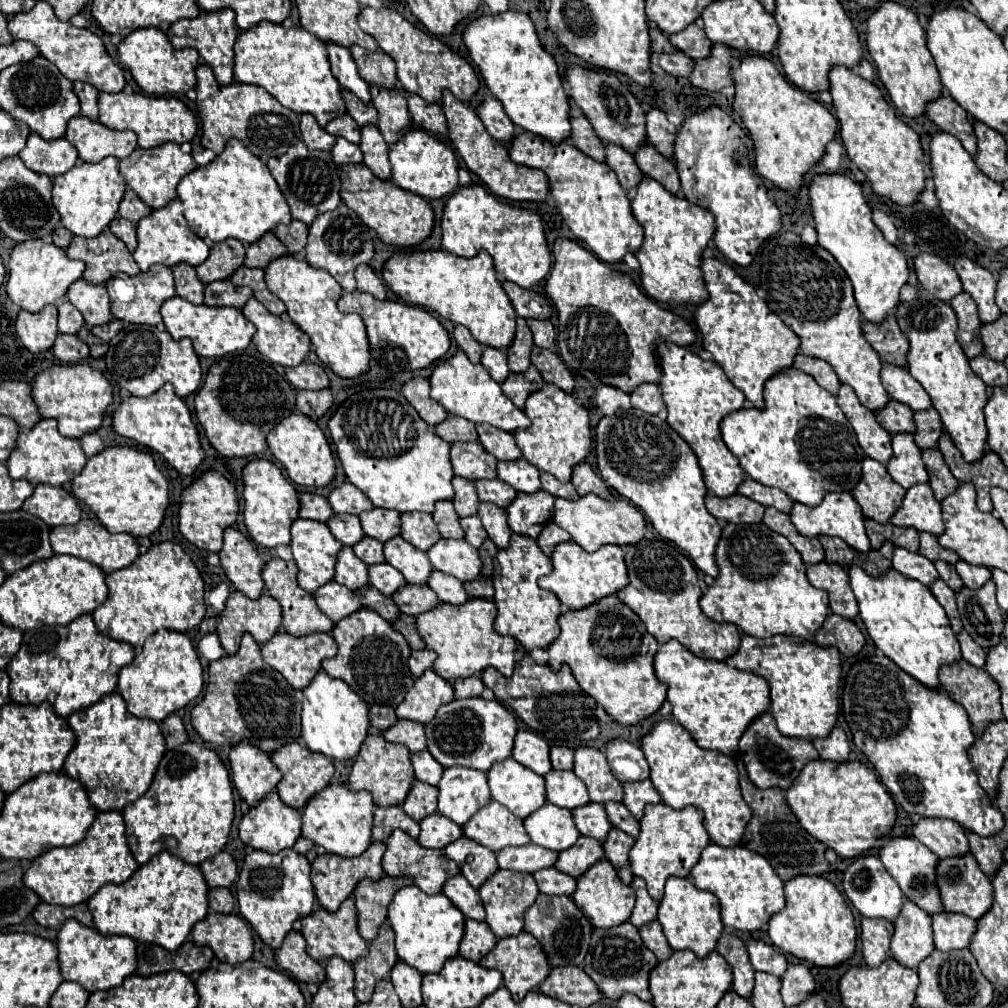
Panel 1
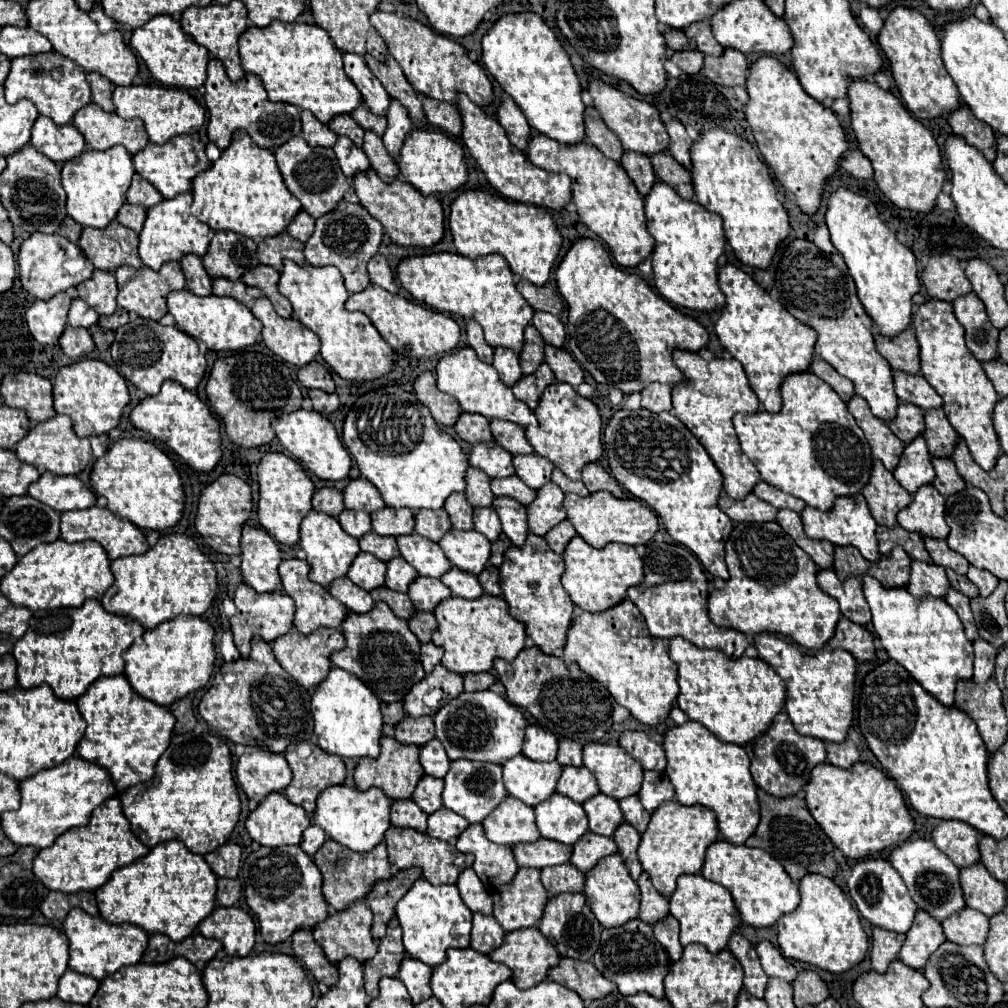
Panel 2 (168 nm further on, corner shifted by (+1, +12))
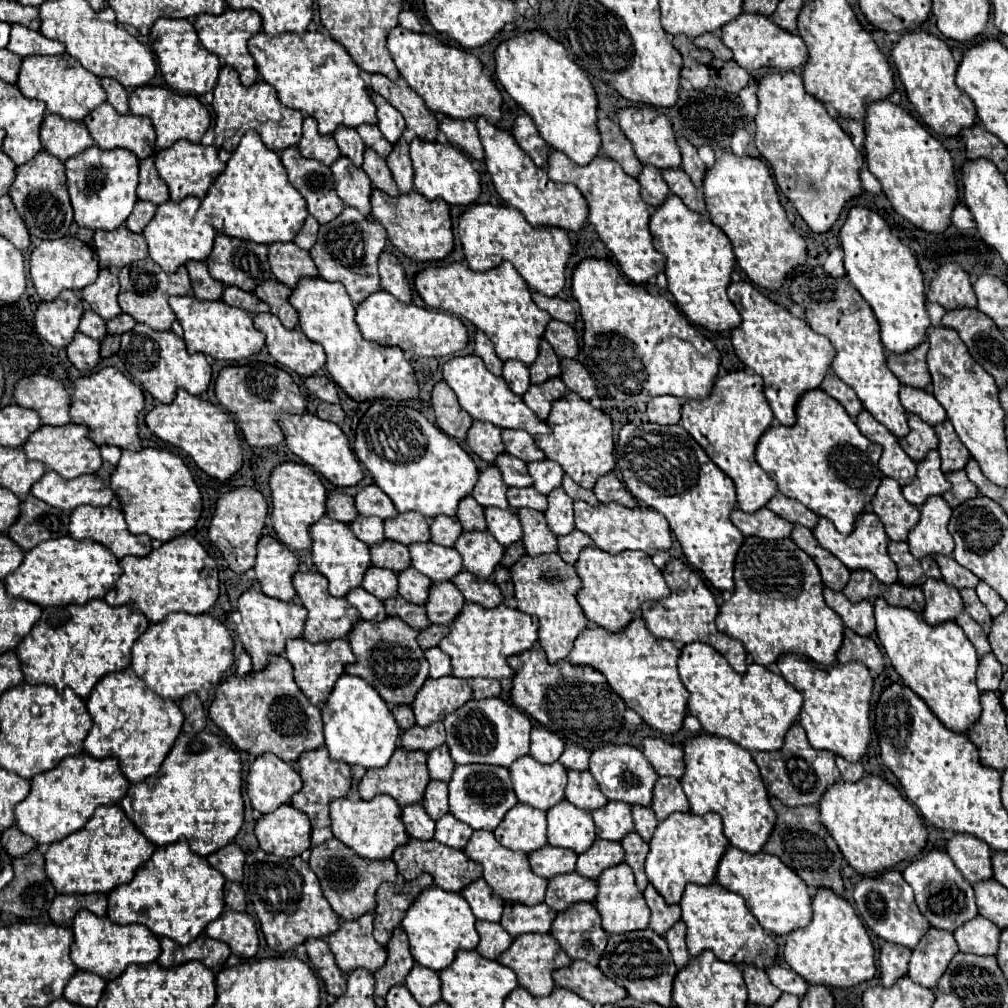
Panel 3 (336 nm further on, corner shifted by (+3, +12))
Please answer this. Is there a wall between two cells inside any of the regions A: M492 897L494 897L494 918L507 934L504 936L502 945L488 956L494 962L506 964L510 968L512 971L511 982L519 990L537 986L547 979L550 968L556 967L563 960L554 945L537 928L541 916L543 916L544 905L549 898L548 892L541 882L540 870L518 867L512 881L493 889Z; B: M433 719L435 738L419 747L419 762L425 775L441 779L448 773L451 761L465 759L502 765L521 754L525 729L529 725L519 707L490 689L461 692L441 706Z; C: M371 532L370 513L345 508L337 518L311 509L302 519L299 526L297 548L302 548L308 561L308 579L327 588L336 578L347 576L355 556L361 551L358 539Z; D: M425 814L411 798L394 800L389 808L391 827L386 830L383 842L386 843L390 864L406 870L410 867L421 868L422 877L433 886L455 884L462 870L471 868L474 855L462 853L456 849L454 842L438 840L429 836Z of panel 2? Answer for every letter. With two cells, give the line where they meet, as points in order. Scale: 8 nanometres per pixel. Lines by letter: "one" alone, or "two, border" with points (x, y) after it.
A: two, border (536, 927), (533, 925), (519, 927), (507, 933)
B: two, border (435, 736), (443, 748), (451, 760)
C: two, border (337, 518), (339, 525), (357, 539)
D: two, border (391, 826), (412, 827), (417, 831), (425, 832)

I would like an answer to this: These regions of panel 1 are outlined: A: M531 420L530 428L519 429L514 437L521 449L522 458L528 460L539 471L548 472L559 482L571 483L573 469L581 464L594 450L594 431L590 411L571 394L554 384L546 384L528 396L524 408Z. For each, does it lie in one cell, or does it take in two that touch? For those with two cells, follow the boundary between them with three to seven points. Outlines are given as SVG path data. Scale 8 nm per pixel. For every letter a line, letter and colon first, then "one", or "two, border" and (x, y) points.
A: one

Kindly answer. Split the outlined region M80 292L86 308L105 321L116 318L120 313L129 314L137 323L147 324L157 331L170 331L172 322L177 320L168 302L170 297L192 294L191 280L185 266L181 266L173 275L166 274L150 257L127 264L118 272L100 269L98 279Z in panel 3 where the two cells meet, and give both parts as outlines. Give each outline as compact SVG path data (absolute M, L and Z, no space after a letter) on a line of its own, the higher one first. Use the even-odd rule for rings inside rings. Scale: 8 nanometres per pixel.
M150 257L127 264L119 269L117 276L120 284L117 300L121 313L129 314L137 323L147 324L157 331L170 331L172 322L177 320L168 302L170 297L192 294L191 280L185 266L181 266L173 275L166 274Z
M100 269L98 279L93 284L85 286L82 291L86 308L96 312L105 321L112 320L120 315L121 309L118 303L120 291L117 272L109 269Z

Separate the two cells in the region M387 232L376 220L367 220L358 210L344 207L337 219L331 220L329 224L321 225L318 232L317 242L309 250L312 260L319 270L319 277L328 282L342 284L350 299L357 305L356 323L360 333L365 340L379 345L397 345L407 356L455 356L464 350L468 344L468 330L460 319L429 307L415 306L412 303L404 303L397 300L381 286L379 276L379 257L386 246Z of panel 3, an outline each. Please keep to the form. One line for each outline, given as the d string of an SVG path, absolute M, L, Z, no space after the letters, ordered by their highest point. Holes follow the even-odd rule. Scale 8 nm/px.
M344 207L337 219L321 225L317 242L309 250L319 270L319 277L342 284L354 305L360 305L370 294L382 289L379 257L386 246L387 232L376 220L367 220L358 210Z
M381 289L357 305L356 323L365 340L379 345L397 345L407 356L455 356L468 344L468 330L460 319L429 307L397 300Z

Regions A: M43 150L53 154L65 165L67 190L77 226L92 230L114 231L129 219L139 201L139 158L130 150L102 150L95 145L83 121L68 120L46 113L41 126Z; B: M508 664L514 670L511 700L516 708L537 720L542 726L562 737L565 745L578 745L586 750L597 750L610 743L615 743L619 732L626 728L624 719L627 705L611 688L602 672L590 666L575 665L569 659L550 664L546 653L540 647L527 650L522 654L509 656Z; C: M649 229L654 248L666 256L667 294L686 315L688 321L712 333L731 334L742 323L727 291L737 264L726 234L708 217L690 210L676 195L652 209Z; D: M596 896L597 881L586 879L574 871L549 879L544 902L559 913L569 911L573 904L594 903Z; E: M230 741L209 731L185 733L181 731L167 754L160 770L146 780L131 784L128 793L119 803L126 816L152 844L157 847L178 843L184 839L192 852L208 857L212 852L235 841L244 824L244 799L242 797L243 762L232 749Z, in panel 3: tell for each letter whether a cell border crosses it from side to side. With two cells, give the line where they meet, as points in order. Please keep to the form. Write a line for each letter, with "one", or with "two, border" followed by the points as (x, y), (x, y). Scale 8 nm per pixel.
A: two, border (95, 145), (91, 145), (63, 161)
B: one
C: one
D: one
E: one

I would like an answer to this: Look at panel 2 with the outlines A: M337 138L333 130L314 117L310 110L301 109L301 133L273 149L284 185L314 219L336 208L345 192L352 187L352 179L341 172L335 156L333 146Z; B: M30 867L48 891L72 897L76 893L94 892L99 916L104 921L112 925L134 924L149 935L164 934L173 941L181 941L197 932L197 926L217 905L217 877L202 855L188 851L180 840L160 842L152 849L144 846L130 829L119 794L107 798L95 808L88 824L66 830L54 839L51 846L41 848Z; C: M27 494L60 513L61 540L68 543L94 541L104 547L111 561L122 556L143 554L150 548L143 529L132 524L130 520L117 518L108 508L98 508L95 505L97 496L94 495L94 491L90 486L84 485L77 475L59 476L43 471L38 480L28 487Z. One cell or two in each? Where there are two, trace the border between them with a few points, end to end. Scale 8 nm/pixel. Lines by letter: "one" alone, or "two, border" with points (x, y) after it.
A: two, border (299, 134), (311, 145), (332, 147)
B: two, border (149, 849), (141, 857), (123, 867), (119, 867), (93, 891)
C: two, border (94, 505), (82, 509), (67, 510), (60, 514)

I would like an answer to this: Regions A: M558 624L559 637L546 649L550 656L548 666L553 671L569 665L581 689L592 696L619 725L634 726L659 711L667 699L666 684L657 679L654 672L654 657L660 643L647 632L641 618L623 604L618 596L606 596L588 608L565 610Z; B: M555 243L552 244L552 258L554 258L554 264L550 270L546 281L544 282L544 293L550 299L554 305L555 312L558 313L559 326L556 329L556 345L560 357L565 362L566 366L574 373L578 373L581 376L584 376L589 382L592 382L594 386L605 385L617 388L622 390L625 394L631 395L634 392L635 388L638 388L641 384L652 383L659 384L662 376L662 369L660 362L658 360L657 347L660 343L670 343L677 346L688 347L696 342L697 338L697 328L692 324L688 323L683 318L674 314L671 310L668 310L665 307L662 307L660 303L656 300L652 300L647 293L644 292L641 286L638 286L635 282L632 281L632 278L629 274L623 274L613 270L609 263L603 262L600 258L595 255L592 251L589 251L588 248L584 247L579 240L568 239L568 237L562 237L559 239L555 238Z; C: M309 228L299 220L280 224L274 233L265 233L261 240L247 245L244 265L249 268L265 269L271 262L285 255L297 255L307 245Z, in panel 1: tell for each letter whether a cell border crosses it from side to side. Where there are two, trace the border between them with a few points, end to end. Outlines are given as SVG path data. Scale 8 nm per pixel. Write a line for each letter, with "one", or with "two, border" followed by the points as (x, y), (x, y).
A: one
B: one
C: two, border (274, 232), (274, 235), (290, 253)

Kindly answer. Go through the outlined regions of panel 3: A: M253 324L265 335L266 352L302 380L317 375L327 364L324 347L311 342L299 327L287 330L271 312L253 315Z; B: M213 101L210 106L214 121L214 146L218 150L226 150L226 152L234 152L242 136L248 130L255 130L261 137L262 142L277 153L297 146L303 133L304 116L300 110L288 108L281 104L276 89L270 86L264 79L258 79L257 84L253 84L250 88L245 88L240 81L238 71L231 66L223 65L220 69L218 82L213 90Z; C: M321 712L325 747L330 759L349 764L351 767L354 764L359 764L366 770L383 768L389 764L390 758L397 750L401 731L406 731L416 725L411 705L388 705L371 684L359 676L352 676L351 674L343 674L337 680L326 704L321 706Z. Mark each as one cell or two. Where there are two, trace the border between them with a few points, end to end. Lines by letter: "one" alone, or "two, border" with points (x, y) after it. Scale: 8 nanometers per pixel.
A: one
B: one
C: two, border (389, 705), (393, 717), (401, 730)

